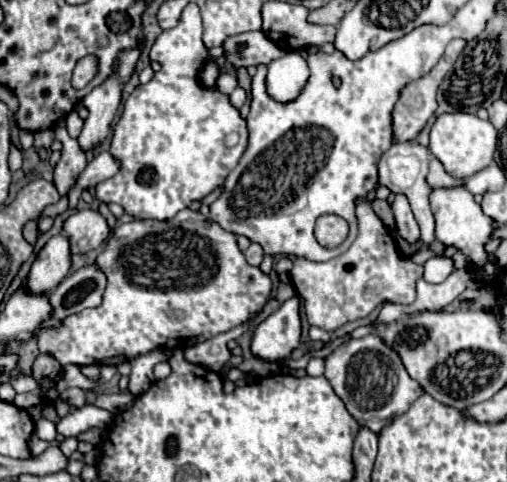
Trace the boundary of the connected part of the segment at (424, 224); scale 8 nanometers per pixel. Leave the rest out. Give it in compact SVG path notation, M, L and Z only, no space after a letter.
M415 139L393 143L391 149L383 153L383 157L379 159L379 185L387 185L393 193L403 193L409 199L413 215L421 227L421 241L431 243L435 241L435 219L429 207L429 195L433 189L425 179L427 171L429 171L429 151Z

